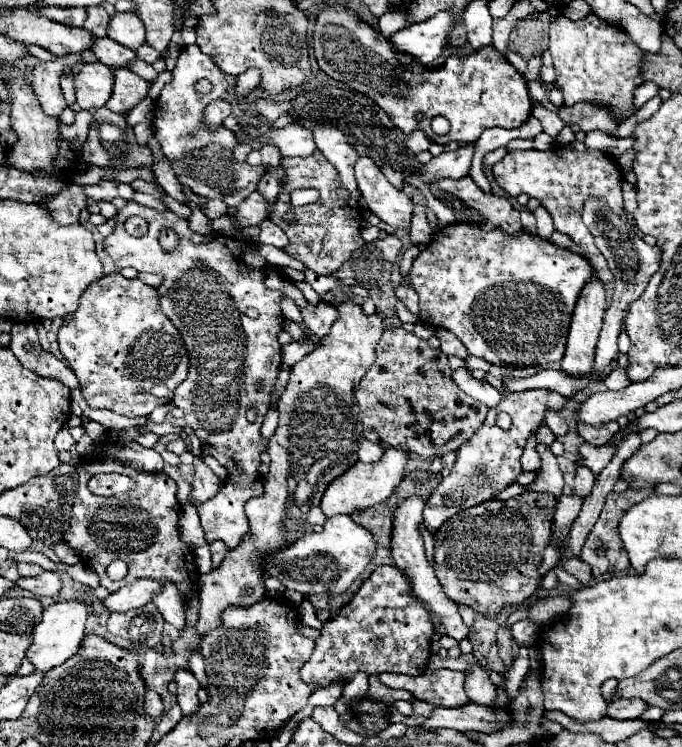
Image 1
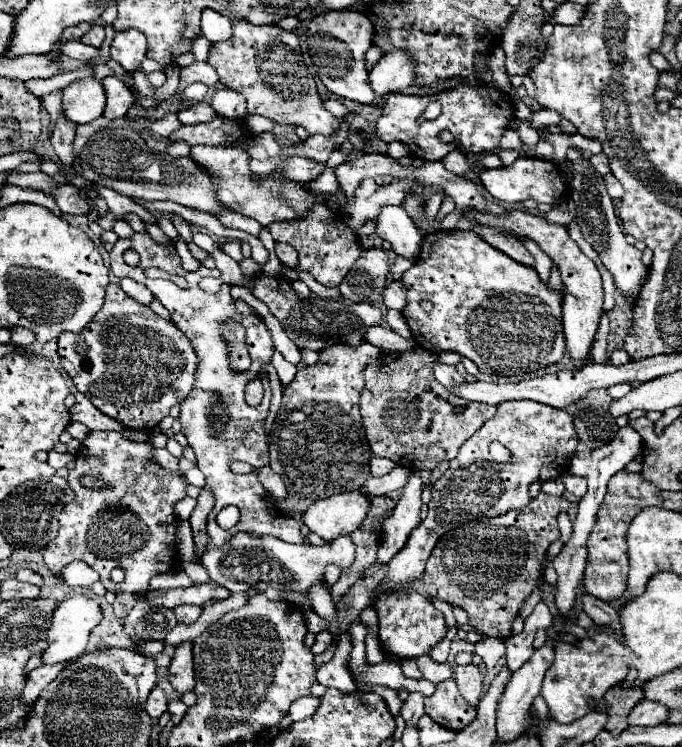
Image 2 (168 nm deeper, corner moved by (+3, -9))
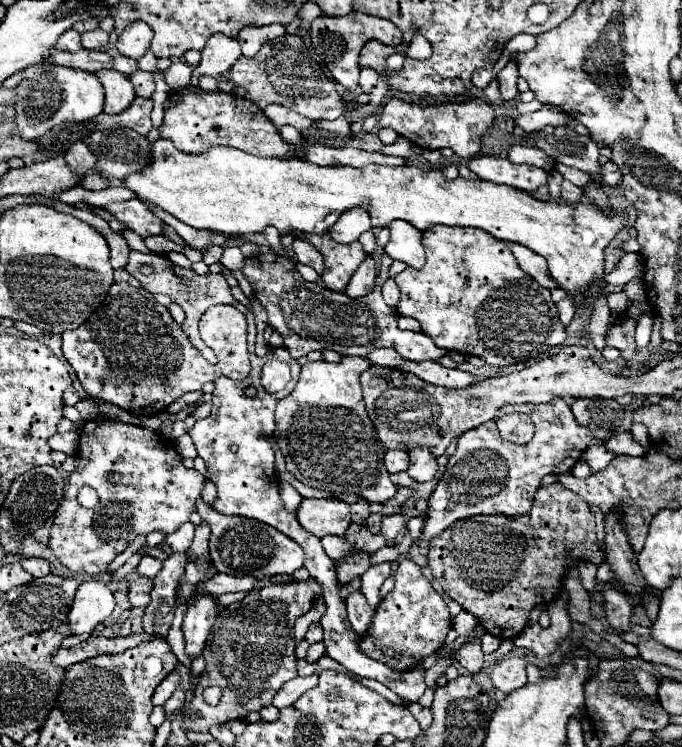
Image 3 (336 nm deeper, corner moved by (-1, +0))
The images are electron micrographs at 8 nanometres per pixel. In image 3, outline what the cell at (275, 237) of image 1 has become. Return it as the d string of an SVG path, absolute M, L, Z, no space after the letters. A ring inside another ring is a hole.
M296 238L296 240L294 240L294 244L292 244L292 250L294 250L296 260L298 260L300 264L312 266L318 274L322 274L322 270L324 270L324 260L322 260L322 254L320 254L320 252L318 252L318 250L310 244L310 242Z

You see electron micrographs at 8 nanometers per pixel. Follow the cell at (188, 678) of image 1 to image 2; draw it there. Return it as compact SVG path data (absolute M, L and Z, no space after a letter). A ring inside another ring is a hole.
M180 643L176 647L176 655L168 669L168 681L182 697L184 693L194 689L194 669L192 669L192 643Z

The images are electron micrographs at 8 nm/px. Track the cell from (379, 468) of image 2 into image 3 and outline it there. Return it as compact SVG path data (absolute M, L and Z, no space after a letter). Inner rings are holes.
M388 450L386 456L384 456L384 464L386 464L386 468L388 468L390 474L408 470L408 466L410 466L408 452L404 452L404 450Z

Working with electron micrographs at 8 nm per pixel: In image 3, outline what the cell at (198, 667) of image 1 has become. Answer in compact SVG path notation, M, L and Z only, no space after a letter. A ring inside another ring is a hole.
M144 556L138 564L138 572L142 576L148 576L148 578L154 578L160 568L162 568L162 560L156 560L156 558L150 558L150 556Z

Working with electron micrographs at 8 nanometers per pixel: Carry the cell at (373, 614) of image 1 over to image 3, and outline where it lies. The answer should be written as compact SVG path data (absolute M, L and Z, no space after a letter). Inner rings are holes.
M554 398L548 404L518 404L504 406L498 418L504 414L528 414L536 426L536 434L530 444L512 444L504 440L496 428L496 420L484 422L474 430L468 430L458 438L458 448L450 456L444 476L440 478L434 494L428 500L428 518L424 524L422 540L432 540L458 518L470 518L476 514L502 514L502 516L526 516L534 506L534 494L540 480L546 474L566 474L590 446L594 434L580 426L562 398Z

